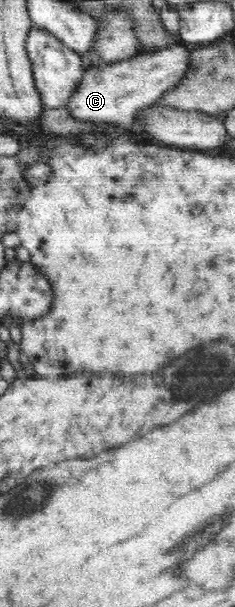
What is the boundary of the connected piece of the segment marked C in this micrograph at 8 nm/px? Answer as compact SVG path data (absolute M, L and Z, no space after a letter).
M182 42L167 50L140 52L118 63L87 68L66 105L76 122L117 123L125 129L135 124L135 115L152 105L187 73L191 47Z

